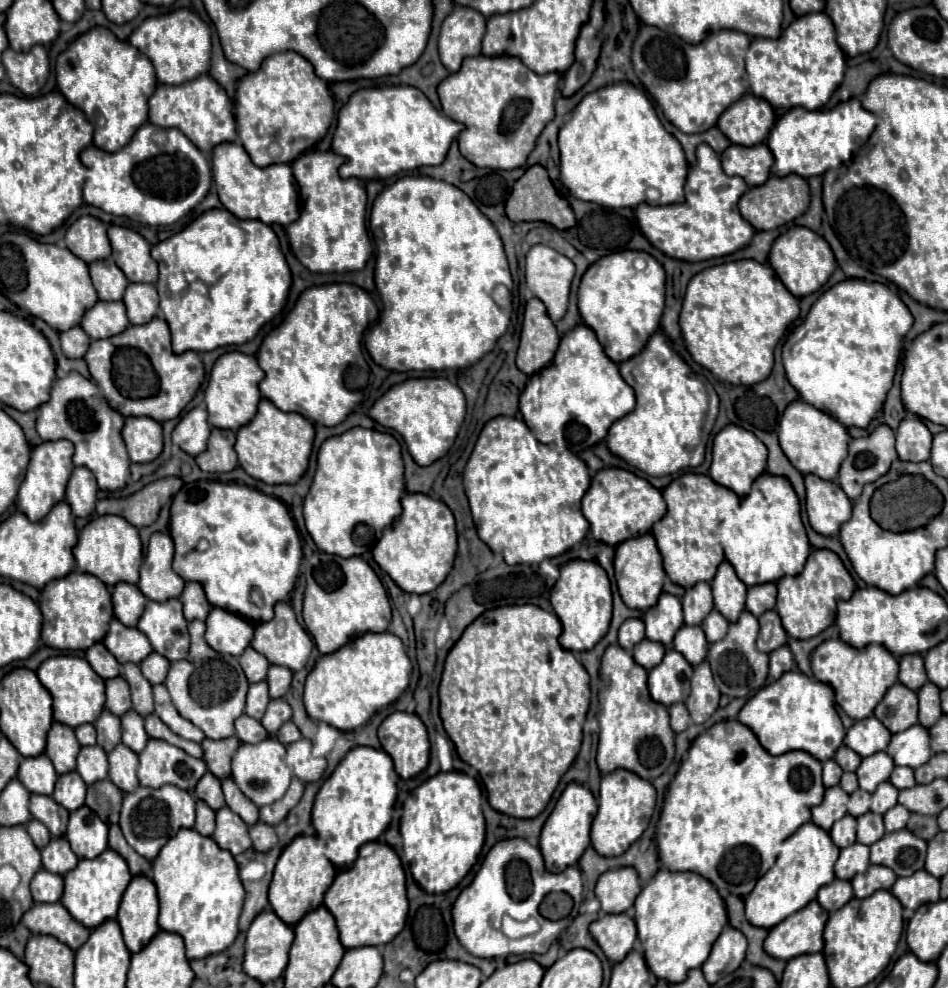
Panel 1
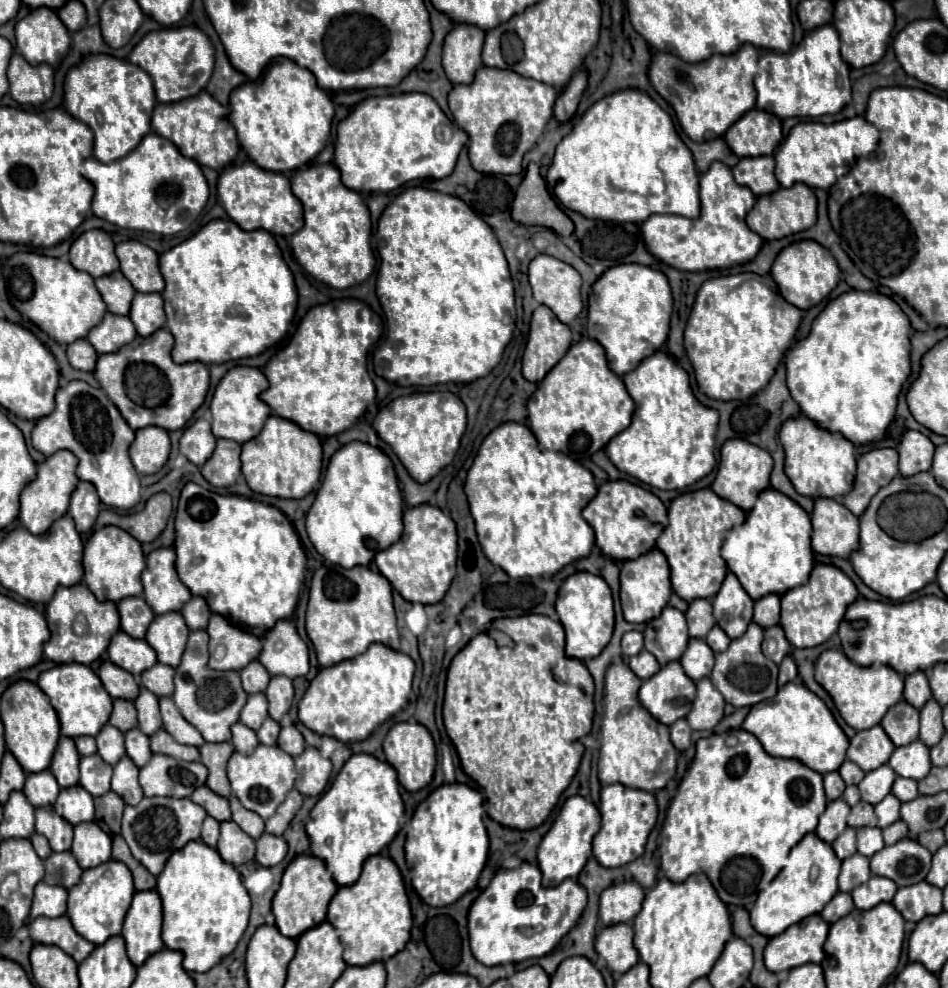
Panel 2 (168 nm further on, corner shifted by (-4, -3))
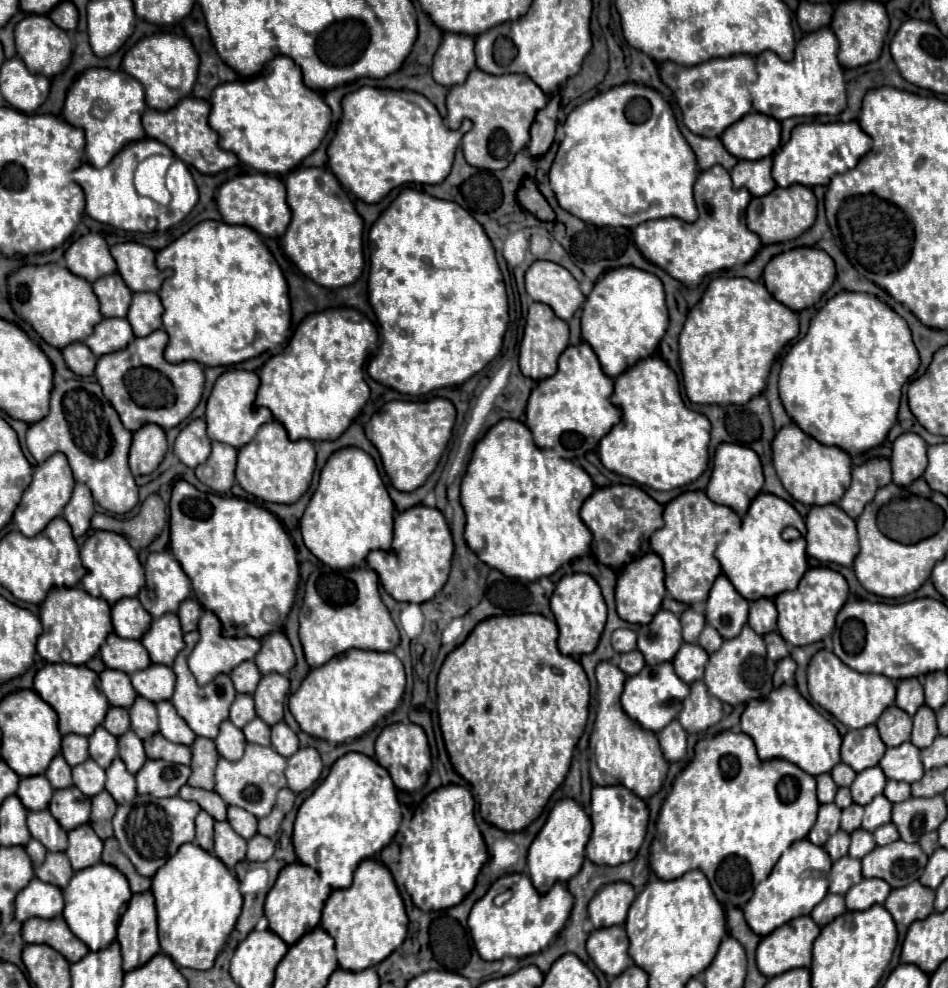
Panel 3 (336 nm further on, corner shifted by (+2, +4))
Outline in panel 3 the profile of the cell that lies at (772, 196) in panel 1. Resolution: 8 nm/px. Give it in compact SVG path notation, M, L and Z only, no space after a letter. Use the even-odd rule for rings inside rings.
M792 184L788 188L774 188L770 194L752 198L746 210L746 224L756 232L762 244L784 242L806 232L816 220L816 198L808 186Z

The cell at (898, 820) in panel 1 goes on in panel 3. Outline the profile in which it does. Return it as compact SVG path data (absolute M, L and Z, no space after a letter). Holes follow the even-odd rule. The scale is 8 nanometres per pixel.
M892 822L882 824L880 828L874 830L874 840L876 840L878 846L884 846L884 844L890 844L890 842L896 842L898 838L900 838L900 834L898 834L898 830L896 830L896 826L894 826Z

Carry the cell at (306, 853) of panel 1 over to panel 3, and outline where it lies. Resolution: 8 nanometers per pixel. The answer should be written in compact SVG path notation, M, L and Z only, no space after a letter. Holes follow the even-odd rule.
M302 862L284 866L278 874L276 884L266 896L266 918L270 922L270 930L276 932L288 946L294 944L300 936L304 936L304 932L308 932L308 928L316 928L320 924L322 906L330 892L332 888L320 880L320 874L314 868Z

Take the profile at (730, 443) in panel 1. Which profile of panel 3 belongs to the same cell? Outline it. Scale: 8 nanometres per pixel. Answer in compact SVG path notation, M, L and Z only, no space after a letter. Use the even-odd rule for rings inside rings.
M720 444L714 454L714 468L710 474L710 482L706 486L706 494L712 502L730 506L736 514L744 516L748 510L748 504L754 500L754 496L762 490L764 476L762 476L762 464L758 454L742 444Z

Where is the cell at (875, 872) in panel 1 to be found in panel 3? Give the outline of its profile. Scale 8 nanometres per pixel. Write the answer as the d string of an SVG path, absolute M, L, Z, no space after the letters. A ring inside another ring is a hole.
M864 878L860 884L846 892L848 910L866 910L872 904L884 904L890 892L890 884L880 878Z

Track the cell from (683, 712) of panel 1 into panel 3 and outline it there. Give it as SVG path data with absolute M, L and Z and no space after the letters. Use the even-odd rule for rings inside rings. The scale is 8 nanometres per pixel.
M676 718L664 730L658 732L658 740L668 762L676 762L686 756L686 730Z

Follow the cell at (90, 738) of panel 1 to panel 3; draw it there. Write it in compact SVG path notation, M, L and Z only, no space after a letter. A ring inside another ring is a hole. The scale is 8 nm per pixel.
M68 734L62 738L62 754L70 766L76 766L88 758L88 738L78 734Z

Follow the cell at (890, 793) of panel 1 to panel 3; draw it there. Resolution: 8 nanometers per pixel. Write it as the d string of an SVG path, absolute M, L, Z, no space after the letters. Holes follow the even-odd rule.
M878 794L870 804L864 806L862 828L874 832L880 824L890 822L890 816L892 816L892 802L884 794Z

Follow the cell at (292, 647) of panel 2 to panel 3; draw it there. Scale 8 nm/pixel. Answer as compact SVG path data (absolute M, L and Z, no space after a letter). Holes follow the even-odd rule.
M276 630L276 632L264 636L262 648L256 654L254 662L262 674L268 674L268 672L286 674L296 664L296 656L294 656L292 644L286 638L286 634L282 630Z

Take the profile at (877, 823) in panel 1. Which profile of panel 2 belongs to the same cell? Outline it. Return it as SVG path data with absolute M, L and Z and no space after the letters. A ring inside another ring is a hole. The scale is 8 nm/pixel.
M862 827L856 831L858 833L858 853L872 857L884 847L882 841L882 831L878 827Z

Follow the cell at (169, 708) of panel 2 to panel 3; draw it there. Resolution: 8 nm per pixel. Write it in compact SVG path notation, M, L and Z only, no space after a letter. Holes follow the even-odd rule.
M162 700L156 704L158 718L160 718L160 734L166 736L170 742L186 744L190 746L196 738L196 734L190 730L190 726L176 714L174 706L168 700Z

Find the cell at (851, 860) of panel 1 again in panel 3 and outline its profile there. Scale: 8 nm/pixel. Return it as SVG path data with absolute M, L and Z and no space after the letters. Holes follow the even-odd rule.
M844 856L832 864L832 870L828 874L830 880L830 892L836 894L846 894L848 888L858 884L862 880L862 870L860 870L860 860L852 856Z

